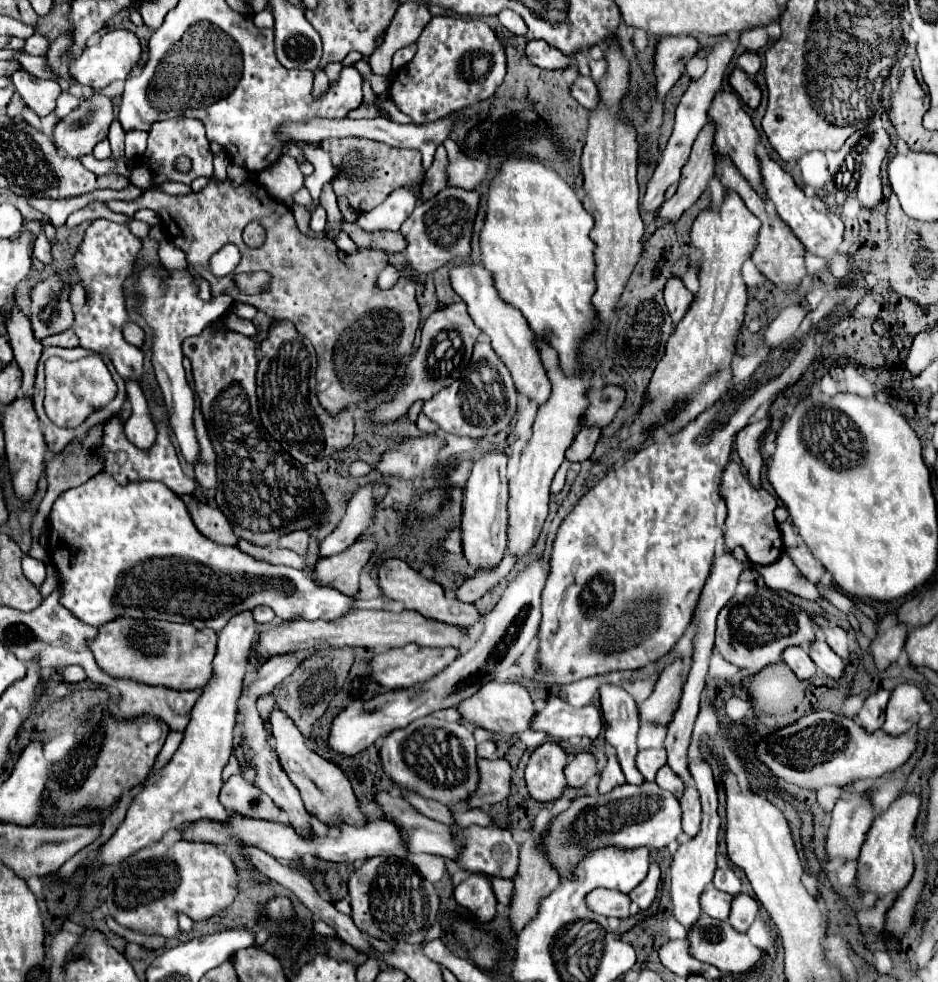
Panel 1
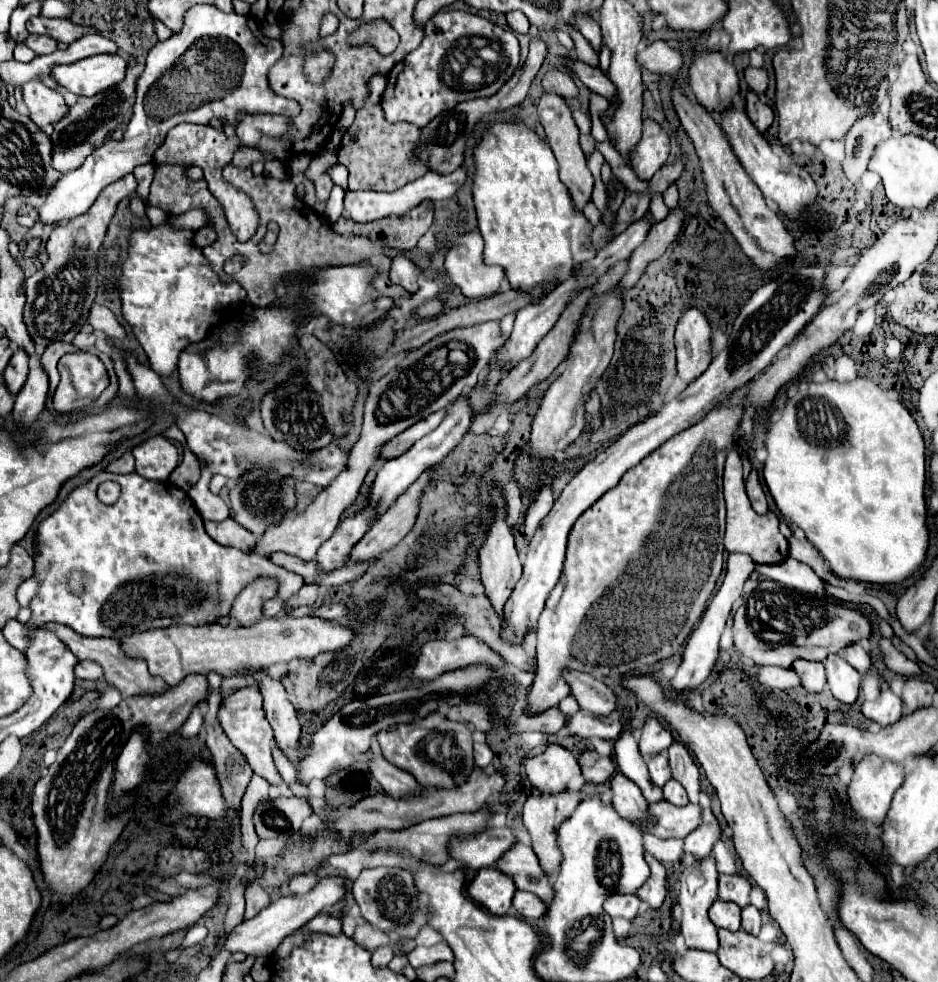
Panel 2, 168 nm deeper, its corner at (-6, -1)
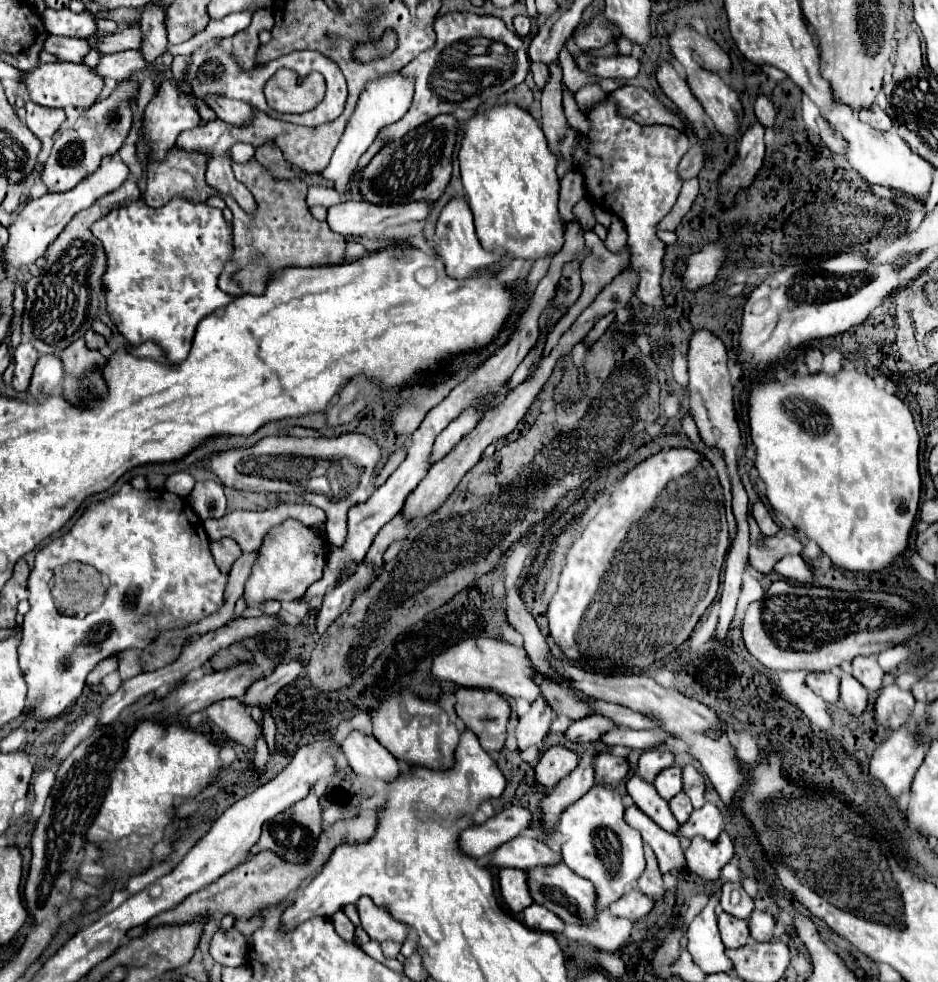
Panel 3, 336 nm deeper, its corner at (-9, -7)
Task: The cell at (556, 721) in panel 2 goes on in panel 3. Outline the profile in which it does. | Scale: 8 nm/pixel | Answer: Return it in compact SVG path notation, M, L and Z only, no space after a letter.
M591 714L587 718L573 720L565 730L565 738L571 742L593 742L593 740L599 740L599 734L605 734L613 726L615 724L609 718Z

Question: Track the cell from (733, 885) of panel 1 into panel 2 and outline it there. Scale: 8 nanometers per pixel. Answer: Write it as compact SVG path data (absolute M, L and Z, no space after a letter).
M720 876L718 878L718 886L720 886L720 900L724 902L734 902L738 904L740 908L748 906L750 900L748 900L748 894L750 894L750 882L744 878L744 876Z

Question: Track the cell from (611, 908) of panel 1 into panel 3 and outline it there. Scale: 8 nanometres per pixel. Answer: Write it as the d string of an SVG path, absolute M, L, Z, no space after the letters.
M633 890L631 894L623 894L623 898L613 902L609 906L609 912L613 916L621 916L621 918L629 918L629 920L639 920L639 918L647 916L651 908L653 908L653 900L647 898L645 894L641 894L639 890Z

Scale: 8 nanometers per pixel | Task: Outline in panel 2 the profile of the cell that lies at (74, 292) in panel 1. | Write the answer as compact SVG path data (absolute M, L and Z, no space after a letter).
M94 304L92 310L90 310L90 318L88 322L92 324L92 328L100 334L106 334L110 338L116 338L116 340L122 340L126 334L124 334L124 328L118 324L118 320L114 318L114 314L100 306L100 304Z

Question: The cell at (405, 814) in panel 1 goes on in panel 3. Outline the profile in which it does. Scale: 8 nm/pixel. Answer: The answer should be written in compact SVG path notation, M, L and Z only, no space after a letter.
M517 836L501 844L491 854L491 866L497 868L529 870L535 866L549 866L557 862L559 854L555 854L541 838L531 838L531 836Z

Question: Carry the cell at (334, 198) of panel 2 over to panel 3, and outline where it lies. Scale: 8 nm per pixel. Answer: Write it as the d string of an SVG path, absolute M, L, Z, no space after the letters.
M399 72L395 74L387 74L379 80L371 80L369 86L365 86L363 94L359 96L357 108L345 128L345 134L341 138L341 142L337 144L331 162L325 170L321 170L319 174L325 180L331 180L335 184L335 190L343 196L347 192L347 184L351 178L351 172L357 168L357 160L367 152L367 148L373 144L373 140L377 138L379 130L387 124L397 122L411 106L411 98L413 98L413 90L411 90L411 80L403 78Z

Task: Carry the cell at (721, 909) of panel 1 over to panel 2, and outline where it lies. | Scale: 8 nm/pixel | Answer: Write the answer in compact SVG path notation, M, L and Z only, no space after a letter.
M716 900L710 908L710 920L716 928L726 928L730 932L740 930L740 908L732 902Z

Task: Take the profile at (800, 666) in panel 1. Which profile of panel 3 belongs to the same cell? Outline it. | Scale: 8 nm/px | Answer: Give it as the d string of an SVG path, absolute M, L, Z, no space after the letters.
M809 672L805 678L807 686L823 700L835 704L839 700L839 678L833 672Z

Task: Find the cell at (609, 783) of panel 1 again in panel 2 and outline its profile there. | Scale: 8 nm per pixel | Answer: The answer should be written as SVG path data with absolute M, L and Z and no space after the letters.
M616 772L610 780L610 786L614 792L612 806L622 818L630 822L654 822L652 816L648 814L648 802L644 800L640 788L632 780Z

